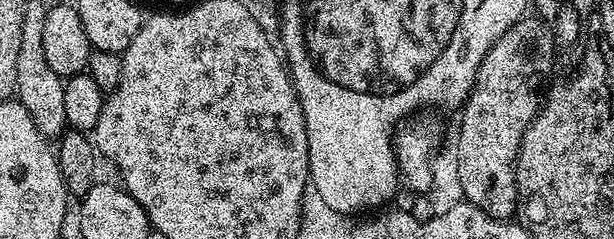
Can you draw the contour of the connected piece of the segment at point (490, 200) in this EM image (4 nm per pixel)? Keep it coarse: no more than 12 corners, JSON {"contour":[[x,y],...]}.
{"contour":[[540,19],[487,50],[455,137],[464,199],[518,211],[517,155],[555,61]]}

